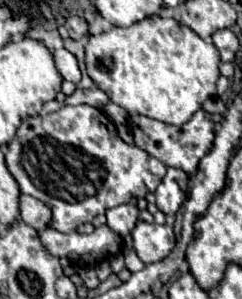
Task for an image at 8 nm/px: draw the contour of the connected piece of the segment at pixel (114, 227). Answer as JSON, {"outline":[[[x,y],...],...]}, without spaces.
{"outline":[[[122,204],[122,206],[116,206],[106,212],[106,218],[108,218],[106,224],[112,232],[116,232],[120,236],[128,236],[138,222],[138,214],[140,214],[140,210],[134,204]]]}

